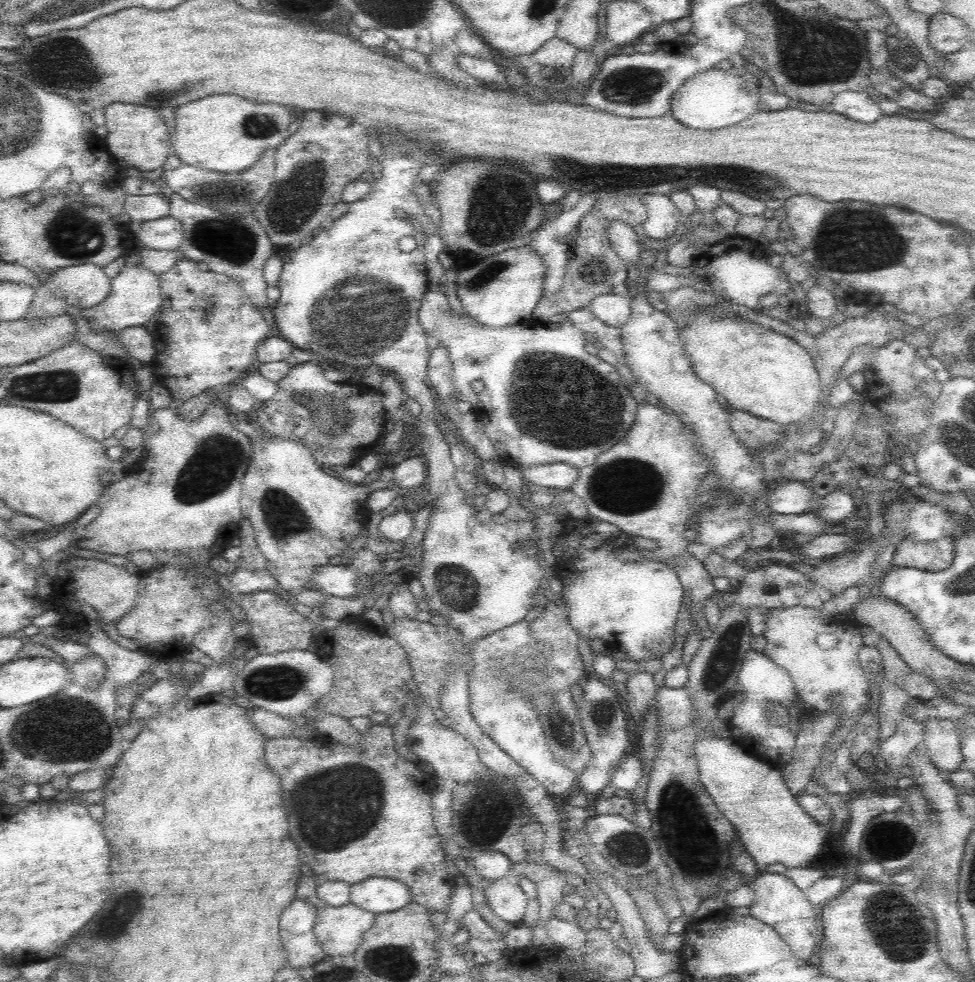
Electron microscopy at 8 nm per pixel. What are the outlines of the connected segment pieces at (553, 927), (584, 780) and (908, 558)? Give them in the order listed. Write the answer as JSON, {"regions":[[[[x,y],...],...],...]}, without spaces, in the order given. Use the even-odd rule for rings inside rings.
{"regions":[[[[552,916],[544,922],[546,933],[558,947],[562,949],[572,948],[579,952],[579,955],[586,952],[586,929],[576,923],[560,920]]],[[[588,676],[582,688],[583,698],[577,706],[587,743],[592,751],[587,766],[577,777],[577,784],[588,796],[600,793],[610,783],[611,775],[620,762],[620,754],[629,739],[626,732],[626,715],[616,702],[612,685],[610,683],[606,686],[606,681]]],[[[942,536],[938,540],[912,540],[904,538],[897,542],[893,566],[908,566],[928,572],[938,572],[948,568],[954,558],[954,542],[952,536]]]]}

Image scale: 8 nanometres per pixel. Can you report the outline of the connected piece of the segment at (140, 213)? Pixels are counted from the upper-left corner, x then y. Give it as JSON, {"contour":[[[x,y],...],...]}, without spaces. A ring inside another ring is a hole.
{"contour":[[[158,194],[151,195],[127,195],[124,210],[131,220],[148,222],[164,218],[170,214],[170,202]]]}

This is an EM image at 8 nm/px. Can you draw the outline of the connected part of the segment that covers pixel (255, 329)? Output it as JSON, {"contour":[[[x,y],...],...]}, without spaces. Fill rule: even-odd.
{"contour":[[[183,257],[168,272],[158,275],[162,305],[158,310],[158,324],[152,330],[156,356],[150,366],[155,382],[164,386],[172,399],[187,402],[213,386],[232,385],[250,363],[255,363],[256,346],[268,336],[268,324],[245,293],[240,283],[212,270],[202,271],[192,260]]]}

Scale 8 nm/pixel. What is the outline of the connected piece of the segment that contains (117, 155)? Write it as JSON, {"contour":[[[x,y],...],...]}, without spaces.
{"contour":[[[116,102],[103,110],[106,116],[105,125],[108,135],[106,142],[108,153],[124,169],[134,167],[142,172],[161,169],[173,142],[170,129],[167,128],[160,112],[150,106],[140,104],[123,104]]]}

